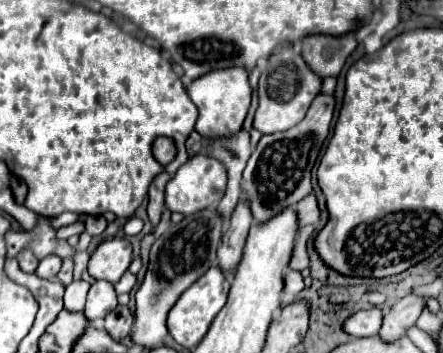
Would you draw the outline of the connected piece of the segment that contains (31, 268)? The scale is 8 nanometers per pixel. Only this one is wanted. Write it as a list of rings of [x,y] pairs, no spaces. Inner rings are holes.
[[[28,249],[22,251],[16,259],[18,259],[18,263],[20,263],[20,269],[26,271],[26,273],[34,273],[36,267],[38,267],[38,259],[36,259]]]

